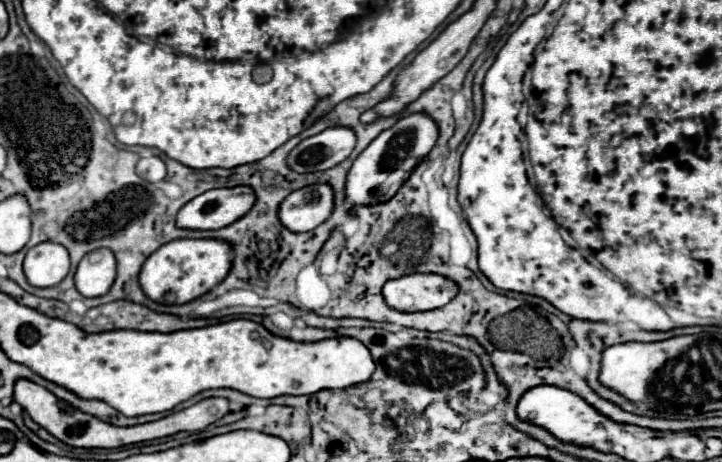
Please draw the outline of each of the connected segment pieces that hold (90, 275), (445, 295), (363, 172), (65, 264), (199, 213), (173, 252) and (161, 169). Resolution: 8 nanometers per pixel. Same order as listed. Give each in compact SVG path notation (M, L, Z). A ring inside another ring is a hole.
M110 249L90 251L78 265L74 283L80 295L100 297L106 295L116 277L116 259Z
M404 275L400 279L392 279L384 285L382 295L388 307L414 313L414 311L430 311L444 307L458 293L456 283L444 279L442 275Z
M414 113L400 119L392 129L382 131L352 163L346 175L346 203L348 205L376 205L390 201L418 163L430 153L438 139L438 127L424 113Z
M52 241L40 243L28 249L24 259L24 275L34 287L54 287L58 285L70 269L68 251Z
M250 187L212 189L186 203L176 225L180 229L222 229L250 211L256 197Z
M176 239L162 245L146 259L146 265L142 265L140 273L140 287L152 301L164 305L188 303L208 293L216 283L220 283L230 271L230 261L232 261L232 249L230 243L226 241Z
M144 157L136 165L136 173L150 183L158 183L166 177L166 165L160 157Z

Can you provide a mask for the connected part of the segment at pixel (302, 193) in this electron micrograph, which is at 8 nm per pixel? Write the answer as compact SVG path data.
M314 183L290 193L278 209L278 219L292 233L304 233L324 223L330 217L332 207L332 187L326 183Z

